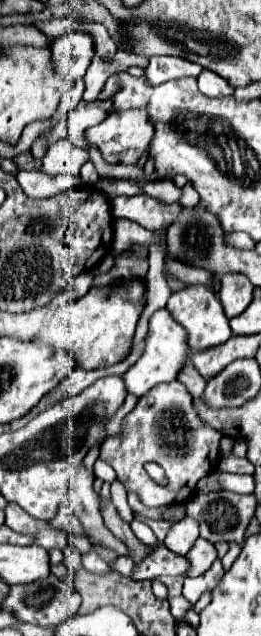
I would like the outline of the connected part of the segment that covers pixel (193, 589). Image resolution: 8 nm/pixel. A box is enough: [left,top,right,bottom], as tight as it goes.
[182,560,224,604]

